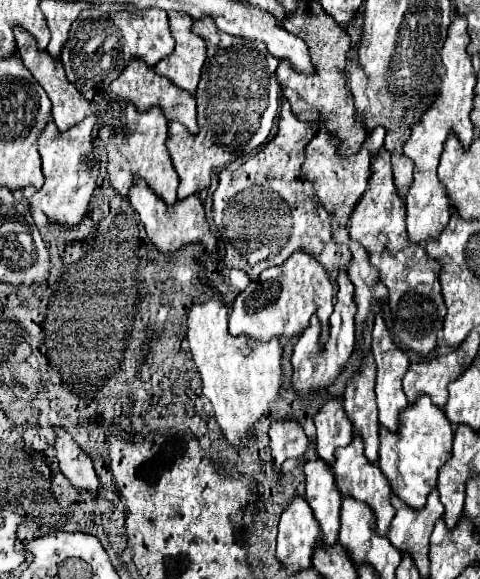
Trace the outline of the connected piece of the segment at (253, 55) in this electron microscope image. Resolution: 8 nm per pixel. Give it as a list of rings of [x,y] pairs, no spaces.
[[[208,17],[196,19],[192,31],[206,41],[208,57],[196,89],[198,135],[192,135],[182,123],[170,123],[168,151],[176,173],[180,175],[178,199],[186,199],[196,191],[200,193],[200,199],[206,199],[210,173],[216,173],[216,169],[234,161],[244,141],[248,141],[248,151],[260,147],[270,135],[280,99],[280,85],[276,79],[280,61],[268,53],[266,43],[228,35]]]

